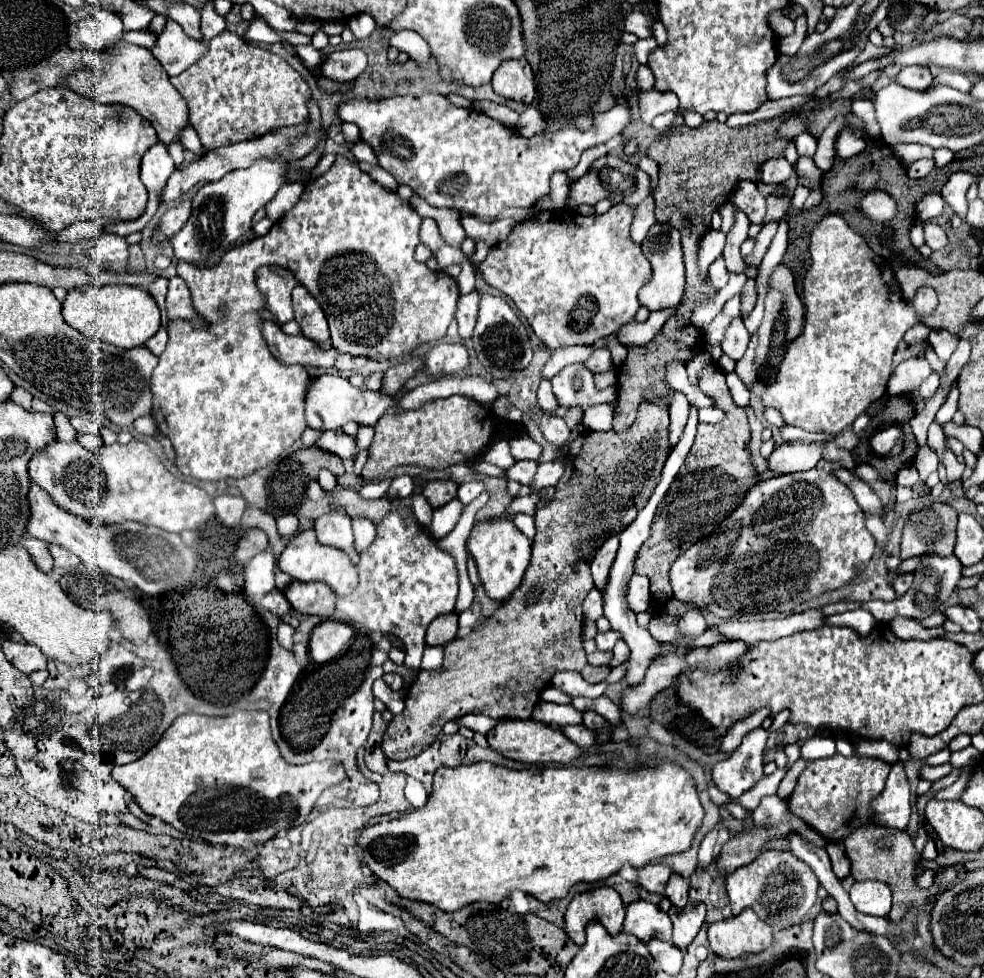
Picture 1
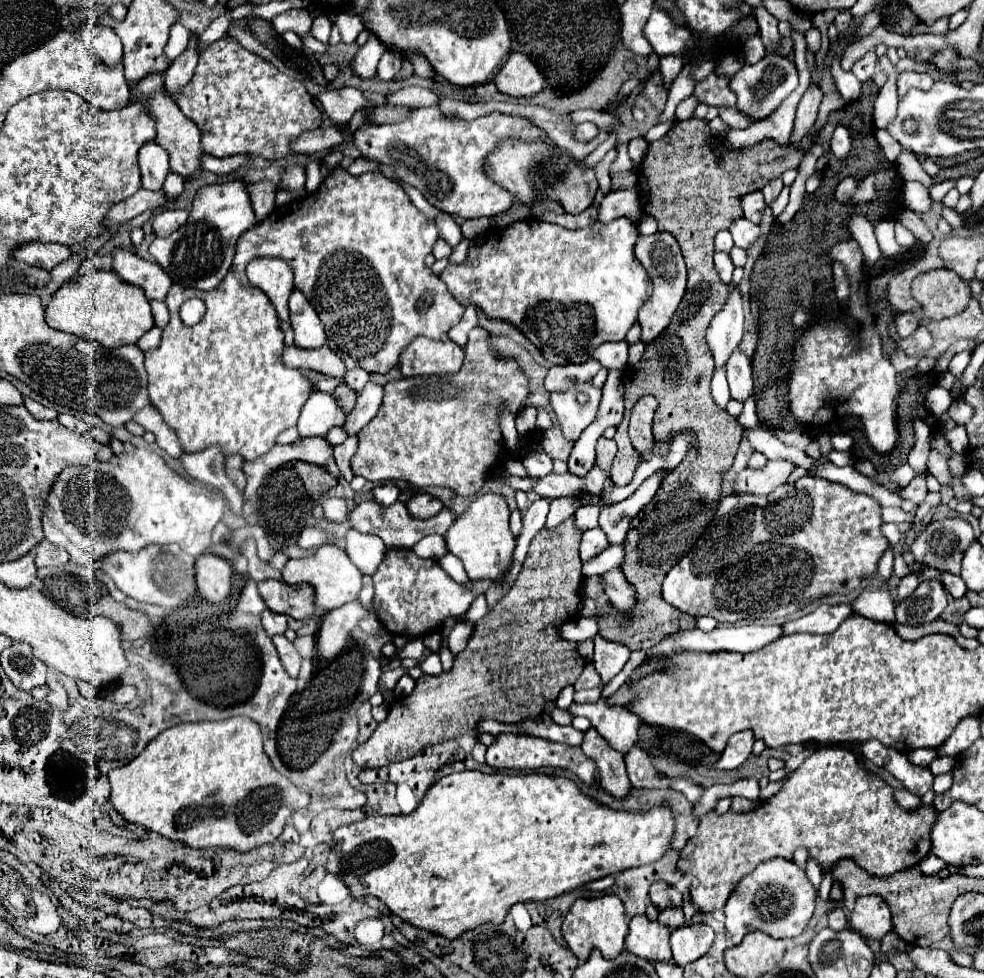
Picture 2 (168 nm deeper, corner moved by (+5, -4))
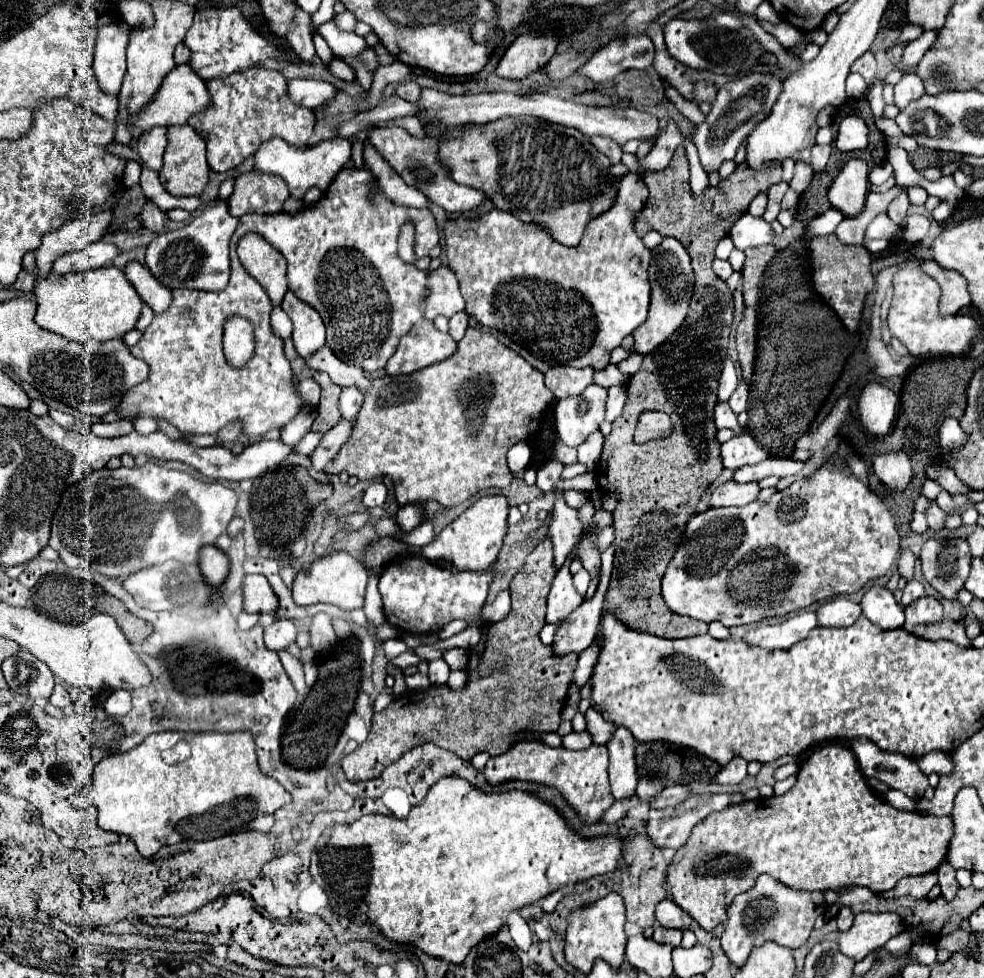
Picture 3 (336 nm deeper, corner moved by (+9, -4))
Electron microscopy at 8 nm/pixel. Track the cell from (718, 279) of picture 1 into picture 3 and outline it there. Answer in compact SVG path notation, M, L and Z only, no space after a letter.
M715 260L713 262L713 270L715 270L715 274L721 278L721 280L727 280L731 274L733 274L733 268L731 268L731 264L729 264L729 260Z

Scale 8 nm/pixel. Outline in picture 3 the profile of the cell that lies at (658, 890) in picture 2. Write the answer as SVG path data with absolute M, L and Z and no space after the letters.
M665 898L665 900L661 900L657 904L655 916L657 916L657 920L659 920L661 926L675 928L675 930L687 930L693 924L691 916L687 912L683 912L671 898Z

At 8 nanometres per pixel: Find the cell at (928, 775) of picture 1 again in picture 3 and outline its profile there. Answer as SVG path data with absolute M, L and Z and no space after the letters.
M855 738L851 742L851 748L865 776L877 778L891 790L901 790L913 800L923 798L929 782L915 760L903 754L879 750L869 738Z

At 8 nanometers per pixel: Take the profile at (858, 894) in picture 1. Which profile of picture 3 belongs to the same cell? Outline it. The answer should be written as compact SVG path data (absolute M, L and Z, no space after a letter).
M863 912L855 916L851 930L839 934L839 948L845 956L861 962L869 952L881 948L887 940L903 932L903 918L899 914Z

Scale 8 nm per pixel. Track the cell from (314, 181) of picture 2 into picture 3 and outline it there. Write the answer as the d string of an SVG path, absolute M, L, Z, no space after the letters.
M257 66L227 78L209 80L207 88L211 92L211 106L191 116L189 124L207 142L207 162L213 172L227 172L239 166L245 158L253 156L267 138L273 136L279 136L293 146L307 146L315 126L315 114L291 102L287 96L287 80L279 72Z

